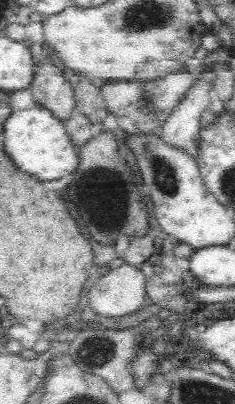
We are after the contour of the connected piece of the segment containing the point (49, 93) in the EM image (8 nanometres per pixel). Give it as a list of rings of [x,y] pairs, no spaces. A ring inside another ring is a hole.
[[[45,51],[37,58],[31,90],[37,105],[51,109],[61,120],[75,109],[74,90],[69,79]]]

